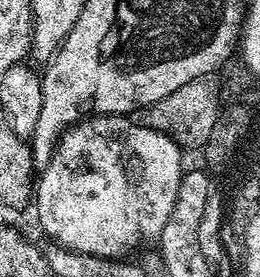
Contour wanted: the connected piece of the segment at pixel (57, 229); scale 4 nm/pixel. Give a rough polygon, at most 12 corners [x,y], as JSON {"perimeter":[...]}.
{"perimeter":[[121,115],[68,127],[33,208],[77,253],[158,240],[185,164]]}

